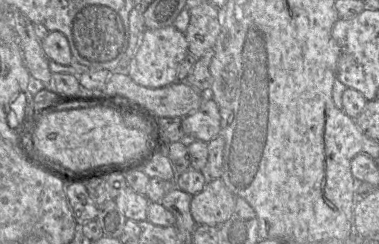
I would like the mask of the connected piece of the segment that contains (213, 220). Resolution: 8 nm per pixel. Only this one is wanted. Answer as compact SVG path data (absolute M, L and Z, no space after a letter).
M221 177L209 179L203 190L192 197L192 217L198 225L220 226L232 215L235 199Z

